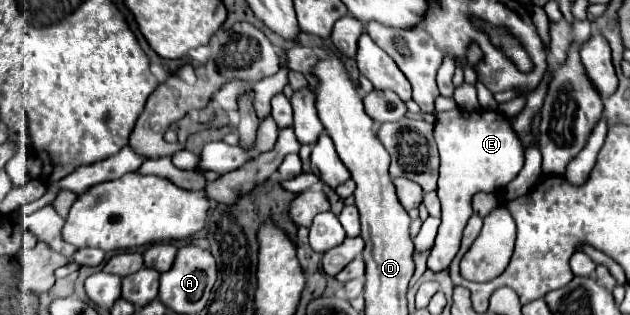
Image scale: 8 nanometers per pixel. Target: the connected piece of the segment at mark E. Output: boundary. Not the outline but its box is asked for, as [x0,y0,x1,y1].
[428,111,524,271]

